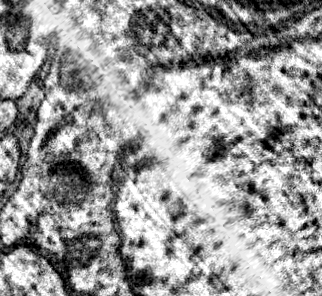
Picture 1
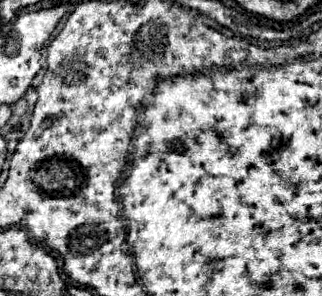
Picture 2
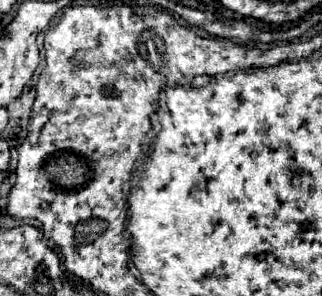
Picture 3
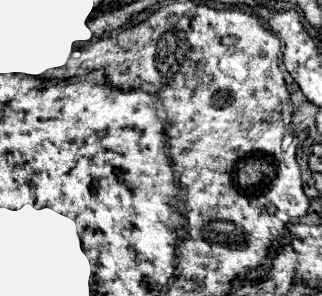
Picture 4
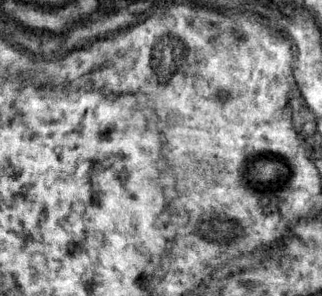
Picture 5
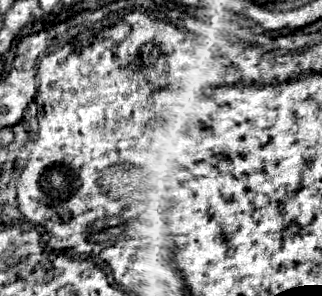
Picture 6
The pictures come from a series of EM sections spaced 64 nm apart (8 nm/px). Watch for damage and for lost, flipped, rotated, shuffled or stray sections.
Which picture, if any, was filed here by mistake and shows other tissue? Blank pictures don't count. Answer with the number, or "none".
none

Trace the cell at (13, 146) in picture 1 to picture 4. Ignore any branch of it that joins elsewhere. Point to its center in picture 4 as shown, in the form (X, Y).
(320, 161)

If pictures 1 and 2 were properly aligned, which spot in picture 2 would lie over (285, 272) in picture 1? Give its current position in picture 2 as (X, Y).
(301, 262)

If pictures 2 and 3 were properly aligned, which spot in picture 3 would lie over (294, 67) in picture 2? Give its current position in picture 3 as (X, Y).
(294, 60)

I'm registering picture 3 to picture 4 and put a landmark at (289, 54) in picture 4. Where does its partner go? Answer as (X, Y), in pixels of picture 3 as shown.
(31, 51)

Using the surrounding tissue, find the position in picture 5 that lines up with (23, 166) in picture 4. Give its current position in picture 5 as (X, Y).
(19, 175)

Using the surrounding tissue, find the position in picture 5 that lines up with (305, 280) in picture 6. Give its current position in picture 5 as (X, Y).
(22, 295)

